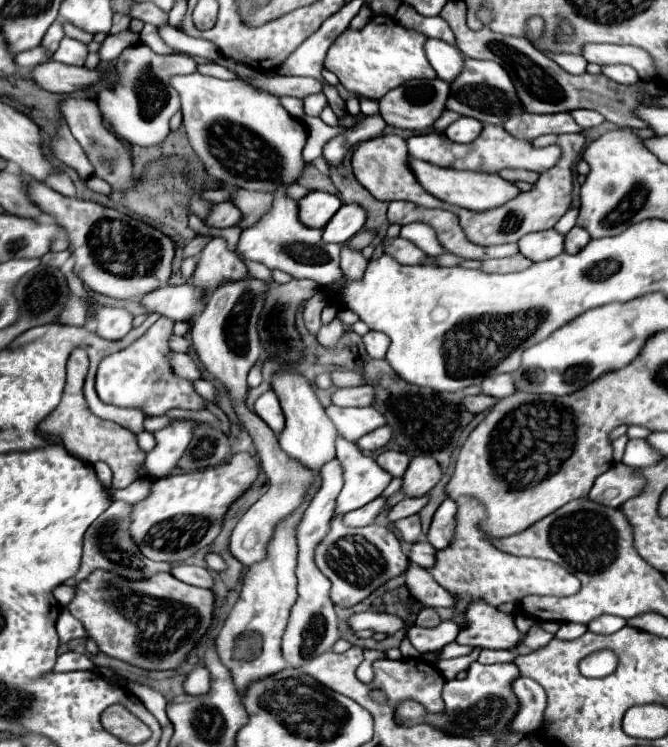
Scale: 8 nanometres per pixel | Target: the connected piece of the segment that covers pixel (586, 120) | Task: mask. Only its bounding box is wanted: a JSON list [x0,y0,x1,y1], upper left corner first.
[569,109,603,129]

